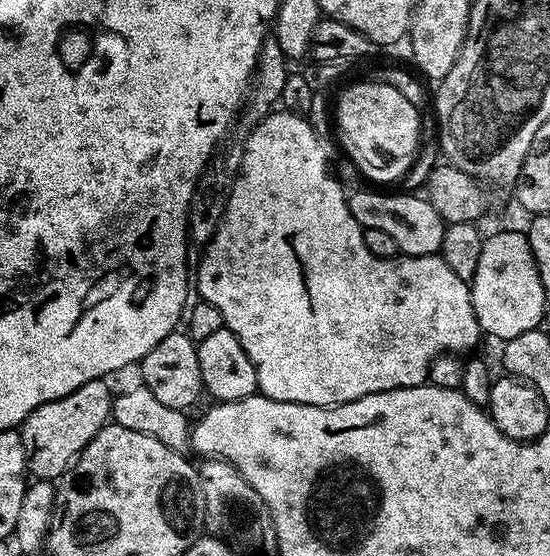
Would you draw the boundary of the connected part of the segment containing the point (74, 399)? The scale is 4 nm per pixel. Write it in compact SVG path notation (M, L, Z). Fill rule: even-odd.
M105 379L93 380L72 390L72 394L64 394L64 398L44 402L28 414L20 431L26 451L26 470L33 479L57 481L111 419L112 393L106 384L109 383Z

